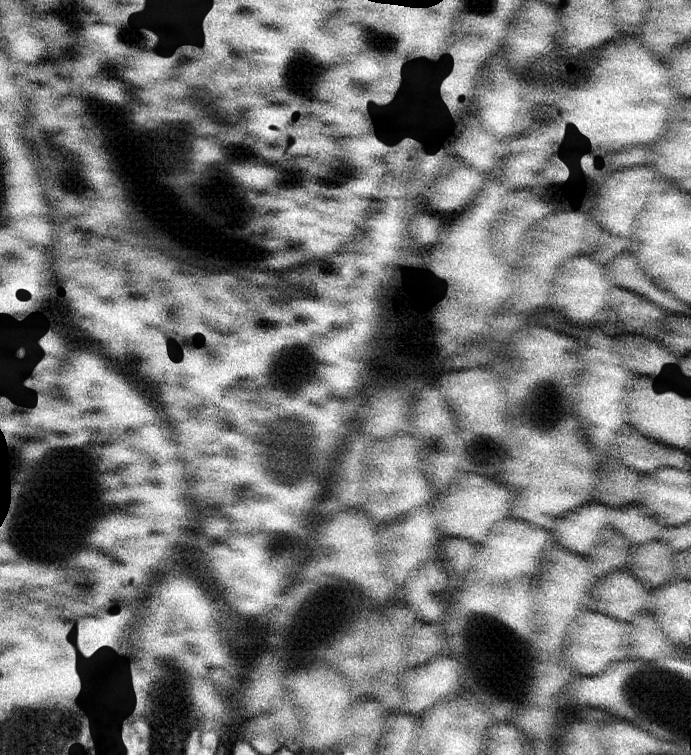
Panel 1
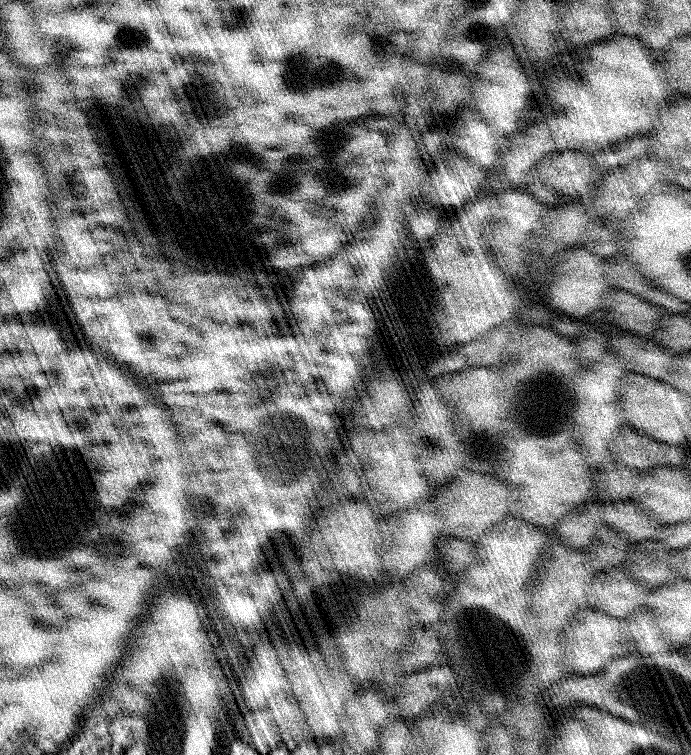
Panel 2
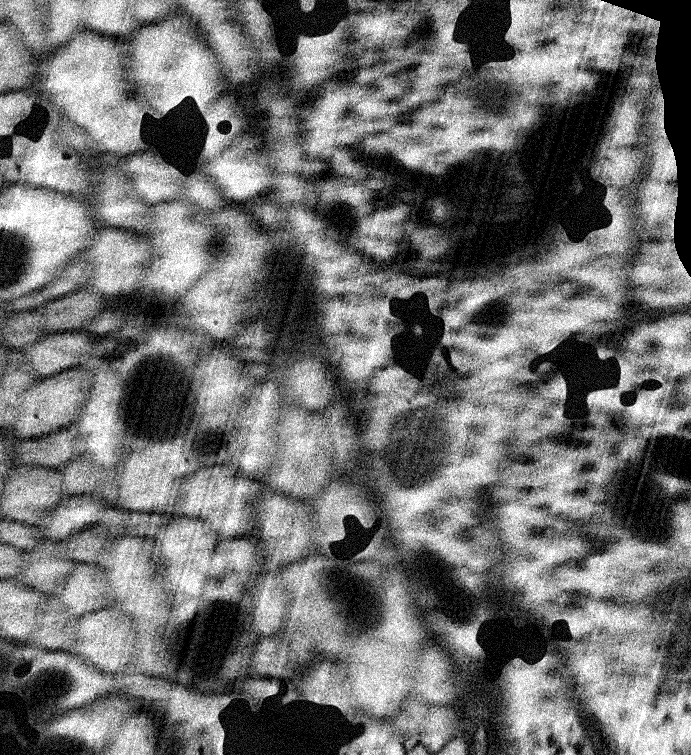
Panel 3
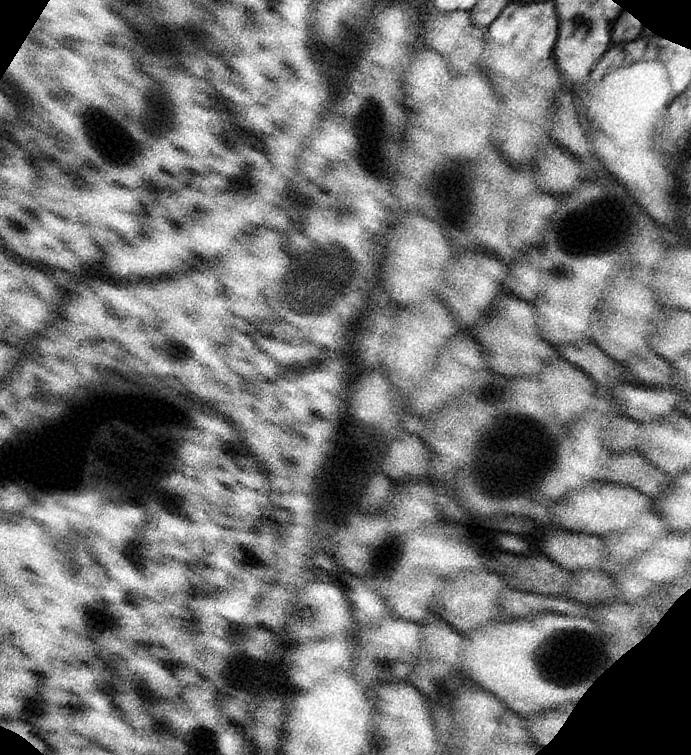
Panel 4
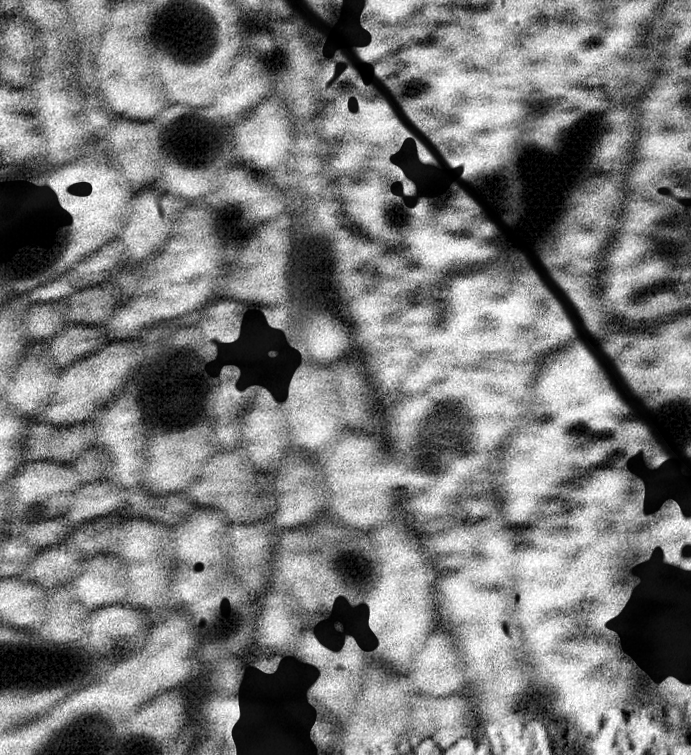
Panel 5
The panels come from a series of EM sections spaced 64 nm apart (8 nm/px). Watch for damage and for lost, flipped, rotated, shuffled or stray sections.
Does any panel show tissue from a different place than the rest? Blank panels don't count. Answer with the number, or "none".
none

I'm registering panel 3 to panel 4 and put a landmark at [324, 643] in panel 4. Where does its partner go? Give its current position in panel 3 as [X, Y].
[224, 140]

